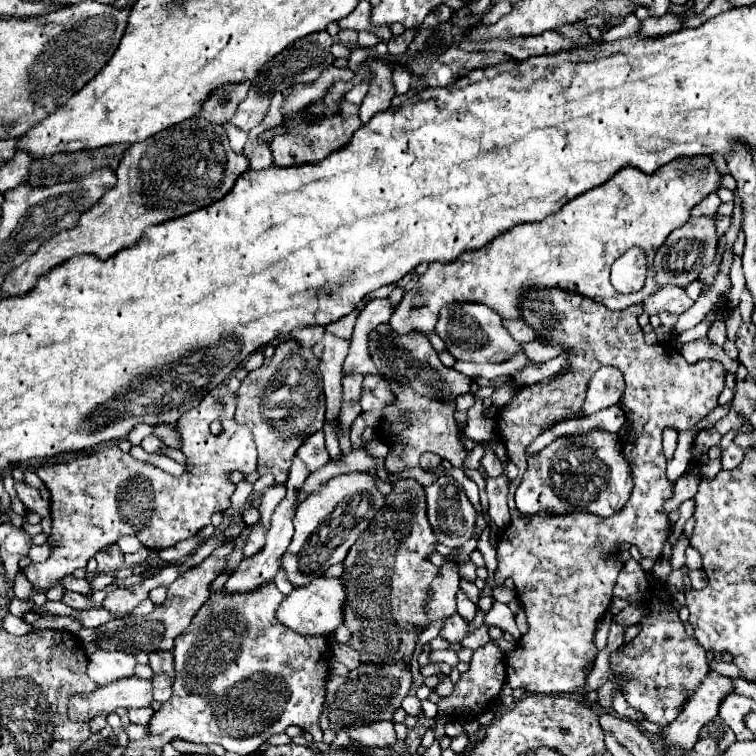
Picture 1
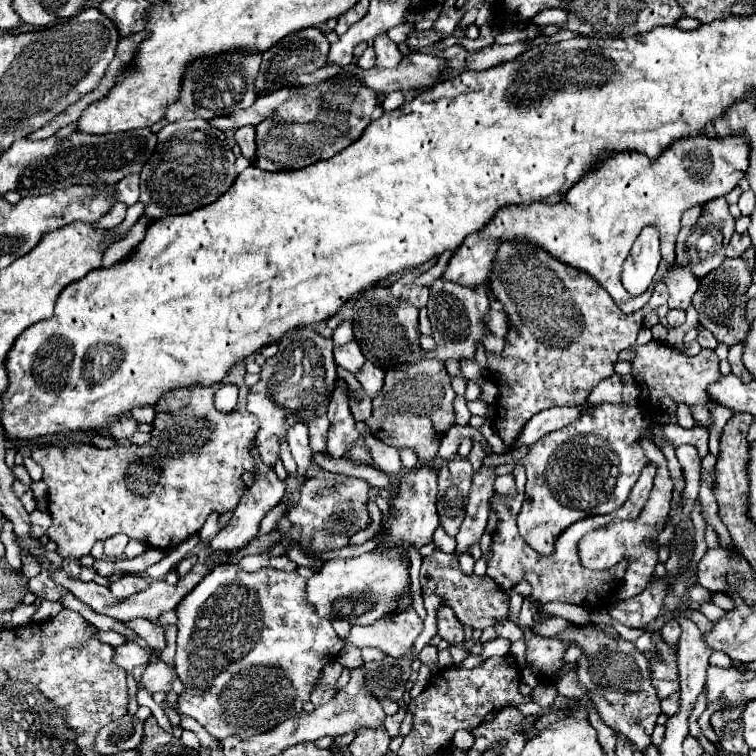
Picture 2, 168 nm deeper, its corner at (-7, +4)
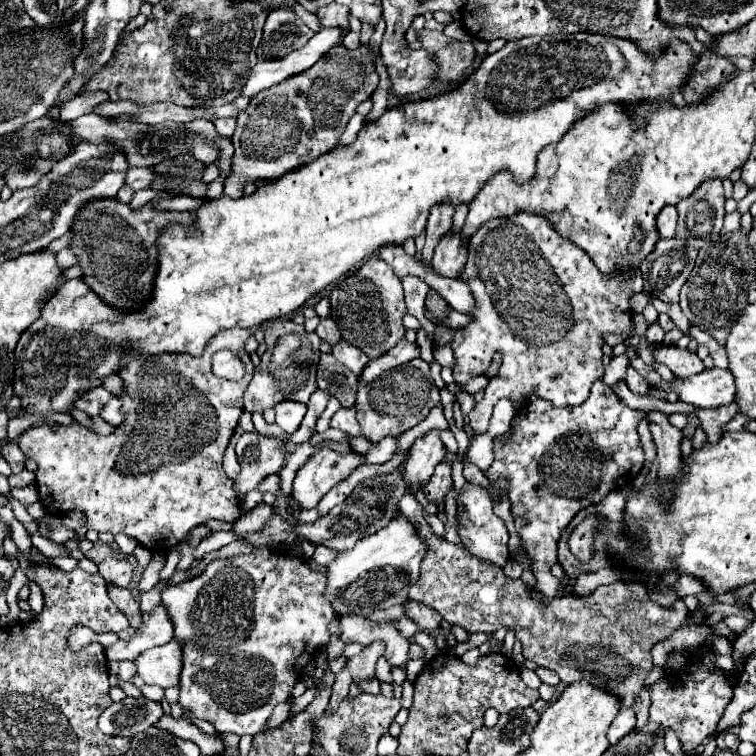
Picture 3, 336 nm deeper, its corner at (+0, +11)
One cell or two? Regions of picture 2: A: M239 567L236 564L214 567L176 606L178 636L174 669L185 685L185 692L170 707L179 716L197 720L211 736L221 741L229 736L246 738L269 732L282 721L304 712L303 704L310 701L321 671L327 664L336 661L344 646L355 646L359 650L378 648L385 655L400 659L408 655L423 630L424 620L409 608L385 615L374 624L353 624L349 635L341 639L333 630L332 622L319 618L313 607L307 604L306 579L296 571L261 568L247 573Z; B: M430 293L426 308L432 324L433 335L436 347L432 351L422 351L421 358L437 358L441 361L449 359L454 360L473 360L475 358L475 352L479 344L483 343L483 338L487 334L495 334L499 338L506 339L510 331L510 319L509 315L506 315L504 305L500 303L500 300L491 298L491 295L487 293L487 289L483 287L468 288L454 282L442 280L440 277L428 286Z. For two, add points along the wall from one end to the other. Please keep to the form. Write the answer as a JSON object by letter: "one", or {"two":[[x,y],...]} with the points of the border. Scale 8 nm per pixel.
{"A":"one","B":{"two":[[491,298],[485,322],[492,333]]}}

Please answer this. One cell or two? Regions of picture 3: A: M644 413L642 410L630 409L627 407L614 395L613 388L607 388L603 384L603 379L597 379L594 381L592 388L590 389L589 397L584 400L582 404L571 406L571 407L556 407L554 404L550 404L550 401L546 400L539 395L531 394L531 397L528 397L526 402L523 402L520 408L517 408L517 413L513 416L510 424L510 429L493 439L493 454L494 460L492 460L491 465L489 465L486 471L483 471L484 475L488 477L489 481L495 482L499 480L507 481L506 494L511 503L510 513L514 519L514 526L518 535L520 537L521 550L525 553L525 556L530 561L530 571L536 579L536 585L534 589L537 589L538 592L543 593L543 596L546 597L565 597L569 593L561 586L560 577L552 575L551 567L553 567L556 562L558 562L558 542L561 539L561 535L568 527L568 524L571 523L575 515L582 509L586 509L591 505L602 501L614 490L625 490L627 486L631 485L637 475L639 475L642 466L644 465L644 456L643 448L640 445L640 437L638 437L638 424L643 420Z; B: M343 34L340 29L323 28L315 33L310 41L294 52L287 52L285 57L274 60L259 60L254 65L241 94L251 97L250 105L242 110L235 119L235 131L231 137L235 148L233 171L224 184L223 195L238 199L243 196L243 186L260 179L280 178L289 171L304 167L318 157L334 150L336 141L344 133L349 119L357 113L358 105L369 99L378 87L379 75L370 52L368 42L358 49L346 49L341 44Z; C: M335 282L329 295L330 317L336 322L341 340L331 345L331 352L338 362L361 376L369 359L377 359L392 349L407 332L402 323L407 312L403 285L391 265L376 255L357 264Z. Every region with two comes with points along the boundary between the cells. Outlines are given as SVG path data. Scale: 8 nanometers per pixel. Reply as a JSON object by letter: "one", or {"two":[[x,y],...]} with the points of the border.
{"A":"one","B":{"two":[[340,44],[336,44],[304,71],[264,88],[252,98]]},"C":{"two":[[341,340],[354,344],[369,358]]}}

